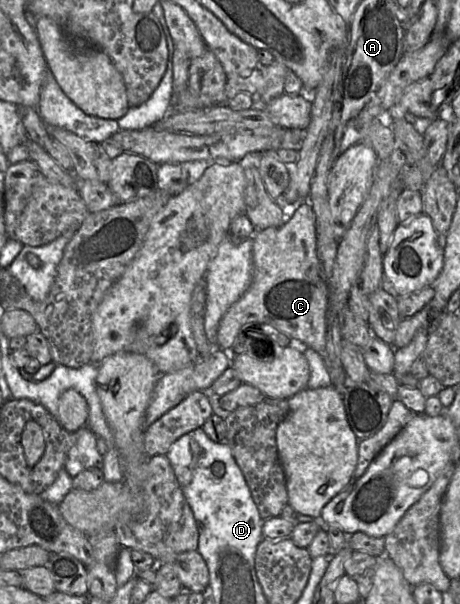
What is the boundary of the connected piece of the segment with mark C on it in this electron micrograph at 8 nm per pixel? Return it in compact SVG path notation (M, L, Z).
M308 195L282 225L254 231L252 281L220 320L217 346L229 351L244 325L264 323L285 333L290 339L289 346L297 350L310 347L324 360L327 305L328 285L321 275L316 251L315 215Z

